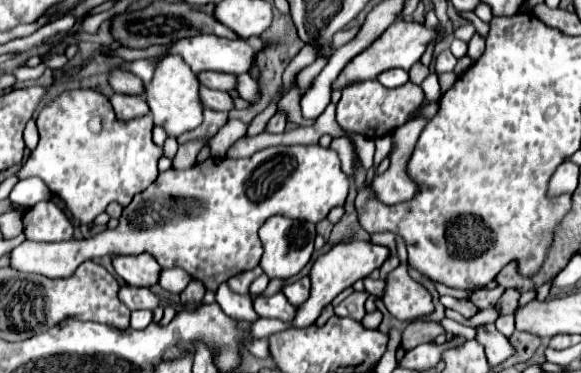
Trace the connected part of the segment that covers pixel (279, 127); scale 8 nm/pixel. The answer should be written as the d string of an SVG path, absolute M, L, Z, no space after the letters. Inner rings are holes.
M279 111L279 113L275 113L275 115L269 119L265 131L267 131L267 133L283 133L283 131L285 131L285 125L287 125L287 113Z

